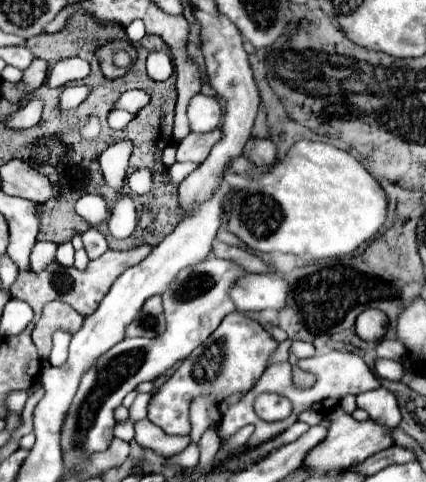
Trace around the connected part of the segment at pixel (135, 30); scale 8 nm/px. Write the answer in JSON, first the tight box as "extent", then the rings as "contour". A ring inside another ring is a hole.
{"extent":[127,19,146,41],"contour":[[[136,19],[127,27],[127,37],[129,37],[129,41],[139,41],[146,35],[145,25],[144,23]]]}

